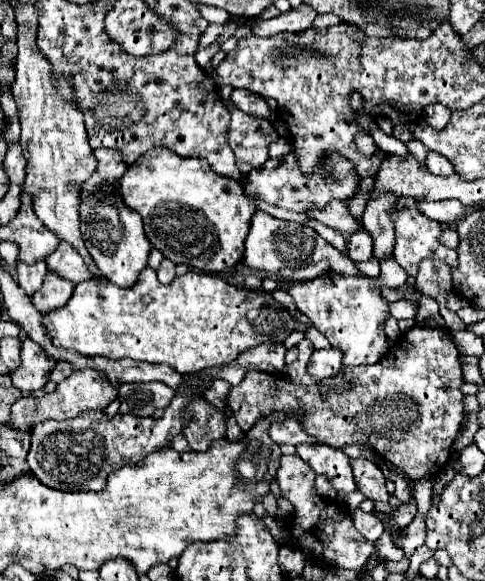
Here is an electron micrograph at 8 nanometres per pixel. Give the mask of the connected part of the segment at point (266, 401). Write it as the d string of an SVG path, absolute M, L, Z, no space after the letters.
M415 324L395 346L389 350L389 354L373 364L373 366L357 366L349 368L347 378L353 378L353 386L345 394L331 392L329 398L323 402L319 396L319 386L295 386L291 384L283 374L263 374L263 372L249 372L239 386L233 386L227 402L231 410L235 412L235 420L241 426L243 432L249 432L249 428L259 420L259 416L265 416L273 410L285 410L295 412L299 410L299 420L303 422L305 430L317 438L321 444L329 444L335 448L341 448L351 442L365 444L379 452L385 460L399 466L411 480L419 480L431 474L437 474L441 470L441 456L451 456L451 446L455 442L457 432L461 430L461 422L465 418L463 412L463 394L461 384L463 370L459 364L459 352L453 344L453 338L443 328L429 328Z

